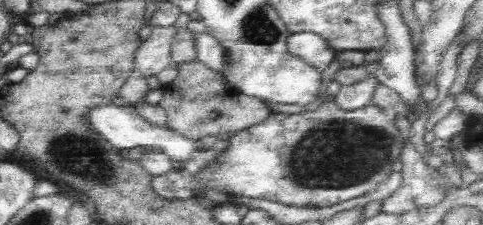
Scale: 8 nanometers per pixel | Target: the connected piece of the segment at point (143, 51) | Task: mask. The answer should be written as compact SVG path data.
M158 27L133 53L133 76L147 80L173 65L171 58L171 38L175 29Z

